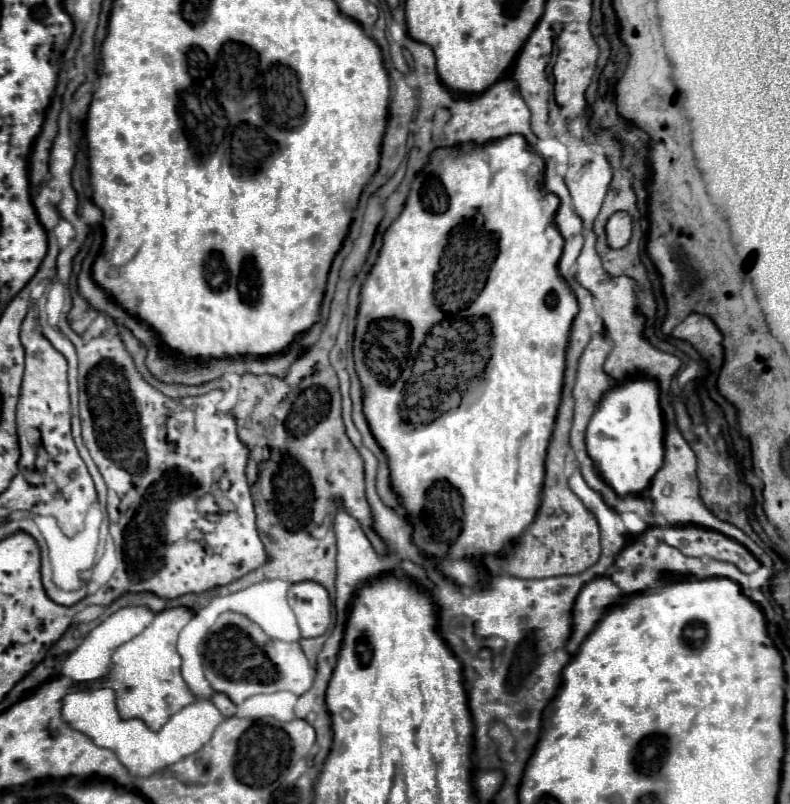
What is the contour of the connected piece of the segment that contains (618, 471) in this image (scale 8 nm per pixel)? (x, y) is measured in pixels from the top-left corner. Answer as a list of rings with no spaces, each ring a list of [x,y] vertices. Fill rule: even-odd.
[[[632,377],[608,389],[588,423],[586,445],[600,475],[618,495],[642,493],[662,467],[664,457],[664,425],[656,379]]]

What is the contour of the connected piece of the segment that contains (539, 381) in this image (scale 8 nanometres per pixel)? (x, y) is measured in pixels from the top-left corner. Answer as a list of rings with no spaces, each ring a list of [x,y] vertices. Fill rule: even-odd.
[[[508,135],[508,137],[502,137],[502,139],[496,139],[496,141],[488,141],[488,143],[484,143],[484,145],[478,145],[478,143],[466,143],[466,145],[460,145],[460,147],[458,147],[458,145],[456,145],[456,147],[438,147],[438,149],[434,149],[434,151],[432,151],[432,153],[430,153],[430,157],[428,157],[428,163],[426,163],[426,165],[424,165],[424,167],[422,167],[422,169],[420,169],[420,171],[418,171],[418,175],[416,175],[416,179],[414,179],[414,181],[412,181],[412,185],[410,185],[410,193],[408,193],[408,197],[406,197],[406,203],[404,203],[404,209],[402,209],[402,213],[400,213],[400,215],[398,215],[398,219],[396,219],[396,221],[394,221],[394,223],[392,223],[392,225],[390,225],[390,227],[388,227],[388,229],[386,229],[386,233],[384,233],[384,245],[382,245],[382,249],[380,249],[380,255],[378,255],[378,261],[376,261],[376,263],[374,263],[374,265],[372,265],[372,269],[370,269],[370,273],[368,273],[368,277],[366,277],[366,281],[364,281],[364,285],[362,285],[362,289],[360,289],[360,305],[358,305],[358,325],[356,325],[356,335],[354,335],[354,363],[356,363],[356,373],[358,373],[358,377],[360,377],[360,381],[362,381],[362,387],[364,387],[364,415],[366,415],[366,419],[368,419],[368,423],[370,423],[370,429],[372,429],[372,433],[374,433],[374,437],[376,437],[376,441],[378,441],[378,443],[380,443],[380,447],[382,447],[382,449],[384,449],[384,453],[386,453],[386,457],[388,457],[388,467],[390,467],[390,479],[392,479],[392,489],[394,489],[394,491],[396,491],[396,493],[398,493],[398,497],[400,497],[400,501],[402,501],[402,505],[404,505],[404,509],[406,509],[406,511],[408,511],[408,515],[410,515],[410,521],[412,521],[412,523],[414,523],[414,527],[416,527],[416,529],[414,529],[414,543],[416,543],[416,545],[418,545],[418,547],[422,547],[422,549],[424,549],[424,551],[426,551],[426,553],[428,553],[428,555],[432,555],[432,557],[436,557],[436,559],[438,559],[438,561],[440,561],[440,565],[442,565],[442,571],[444,571],[444,575],[446,575],[446,577],[450,577],[450,579],[452,579],[452,581],[456,581],[456,583],[458,583],[458,585],[474,585],[474,583],[476,583],[476,581],[478,581],[478,565],[476,565],[476,561],[480,561],[480,557],[482,557],[482,555],[494,555],[494,553],[496,553],[496,551],[502,551],[502,549],[504,549],[504,545],[508,545],[508,543],[510,543],[510,541],[512,541],[512,539],[518,539],[518,537],[520,537],[520,535],[522,535],[522,531],[524,531],[524,529],[526,529],[526,527],[528,527],[528,523],[532,523],[532,519],[534,519],[534,515],[536,515],[536,511],[538,511],[538,505],[540,505],[540,491],[542,491],[542,483],[544,483],[544,455],[546,455],[546,449],[548,449],[548,441],[550,441],[550,435],[552,435],[552,427],[554,427],[554,419],[556,419],[556,411],[558,411],[558,405],[560,405],[560,391],[562,391],[562,379],[564,379],[564,355],[566,355],[566,345],[568,345],[568,337],[570,337],[570,327],[572,327],[572,319],[574,319],[574,317],[576,317],[576,311],[578,311],[578,303],[576,303],[576,297],[574,297],[574,295],[572,295],[572,291],[570,291],[570,287],[568,287],[568,283],[566,283],[566,281],[564,281],[564,277],[562,277],[562,275],[560,275],[560,271],[558,271],[558,261],[560,261],[560,257],[562,257],[562,247],[564,247],[564,239],[562,239],[562,235],[560,235],[560,231],[558,231],[558,227],[556,227],[556,223],[554,223],[554,215],[556,215],[556,211],[558,211],[558,205],[560,205],[560,199],[558,199],[558,197],[556,197],[556,195],[554,195],[554,193],[546,193],[546,191],[544,191],[544,183],[542,183],[542,181],[544,181],[544,159],[542,159],[542,157],[540,157],[540,155],[538,155],[538,153],[534,153],[534,151],[530,151],[530,147],[528,147],[528,143],[526,143],[526,139],[524,139],[524,137],[522,137],[522,135]],[[464,219],[474,219],[474,221],[476,221],[476,223],[480,223],[480,225],[484,225],[484,227],[486,227],[486,229],[488,229],[488,231],[494,231],[494,233],[498,233],[498,257],[496,257],[496,261],[494,261],[494,263],[492,263],[492,273],[488,273],[488,279],[486,279],[486,287],[484,287],[484,289],[482,289],[482,291],[480,291],[480,293],[478,293],[478,295],[476,295],[476,297],[474,297],[474,301],[466,301],[466,293],[464,293],[464,297],[462,297],[462,299],[460,299],[460,301],[454,301],[454,303],[446,303],[446,307],[444,307],[444,301],[442,301],[442,293],[438,293],[438,303],[440,303],[440,309],[442,309],[442,311],[444,311],[444,313],[442,313],[442,311],[440,311],[440,309],[438,309],[438,307],[436,307],[436,303],[434,303],[434,275],[436,275],[436,271],[438,271],[438,267],[440,267],[440,257],[442,257],[442,251],[444,251],[444,247],[446,247],[446,243],[448,243],[448,233],[450,233],[450,231],[452,231],[452,229],[454,229],[454,227],[456,227],[456,225],[458,225],[458,223],[460,223],[460,221],[464,221]],[[472,379],[478,379],[478,381],[480,381],[480,383],[478,383],[478,387],[474,387],[474,389],[472,389],[472,391],[466,391],[466,395],[464,395],[464,397],[462,397],[462,391],[464,391],[464,389],[466,389],[466,387],[468,387],[468,383],[470,383],[470,381],[472,381]],[[400,403],[402,403],[402,405],[404,405],[404,409],[408,409],[408,411],[406,411],[406,413],[408,413],[408,417],[410,417],[410,419],[412,419],[412,421],[430,421],[430,419],[434,419],[434,417],[438,417],[438,415],[440,415],[440,417],[438,417],[438,419],[434,419],[434,421],[432,421],[432,423],[426,423],[426,425],[424,425],[424,423],[410,423],[410,421],[406,421],[406,419],[404,419],[404,417],[402,417],[402,409],[400,409]]]

